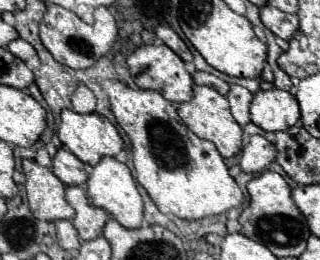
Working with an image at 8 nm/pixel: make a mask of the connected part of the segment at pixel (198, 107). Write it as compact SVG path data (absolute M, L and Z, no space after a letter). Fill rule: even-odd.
M194 86L194 96L188 102L182 102L178 108L178 116L182 122L202 140L210 140L216 144L218 152L224 158L232 158L240 152L242 146L242 126L232 118L226 96L218 94L212 86Z

